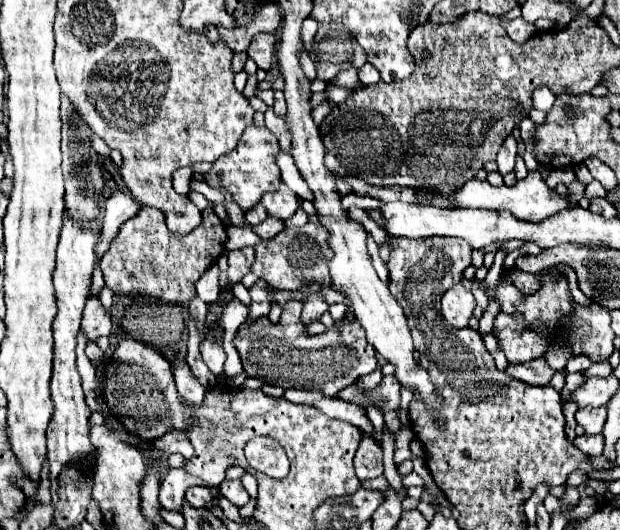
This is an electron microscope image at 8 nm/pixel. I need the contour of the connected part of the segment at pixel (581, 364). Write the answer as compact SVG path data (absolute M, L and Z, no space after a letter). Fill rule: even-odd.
M578 356L578 358L572 358L572 360L568 360L568 366L566 366L566 370L568 372L584 372L584 370L588 370L590 368L590 358L586 360L584 356Z

